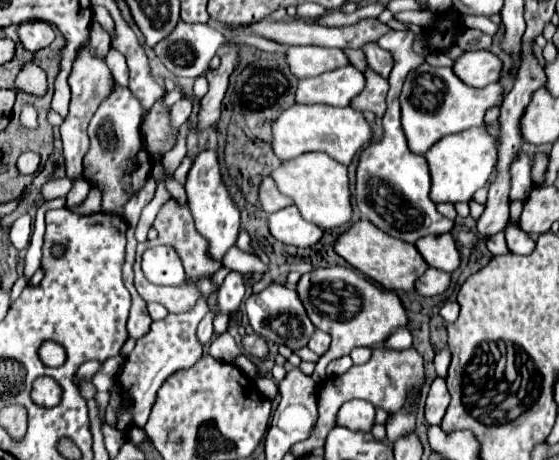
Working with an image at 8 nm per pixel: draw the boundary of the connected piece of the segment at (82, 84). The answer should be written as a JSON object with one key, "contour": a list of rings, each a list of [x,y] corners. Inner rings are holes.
{"contour":[[[85,42],[79,50],[77,50],[77,58],[73,62],[73,70],[69,74],[69,86],[71,86],[71,100],[69,104],[69,116],[65,118],[63,126],[61,126],[61,140],[63,140],[63,156],[65,156],[65,170],[67,176],[73,180],[73,188],[71,192],[65,196],[67,198],[67,206],[77,206],[85,200],[85,196],[89,194],[89,184],[83,178],[83,156],[89,150],[89,136],[87,136],[87,126],[94,112],[103,100],[107,100],[107,96],[113,94],[115,88],[115,78],[113,72],[109,70],[105,58],[97,56],[91,50],[91,44]],[[83,186],[87,190],[83,190]]]}

